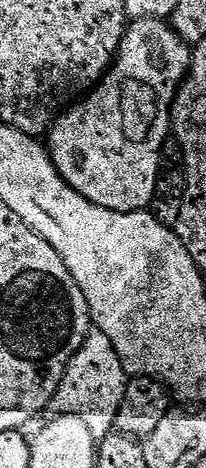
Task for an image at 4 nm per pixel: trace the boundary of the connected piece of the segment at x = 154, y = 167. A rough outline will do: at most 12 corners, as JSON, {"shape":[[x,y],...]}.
{"shape":[[164,20],[126,28],[85,107],[47,134],[93,205],[148,210],[190,46]]}

